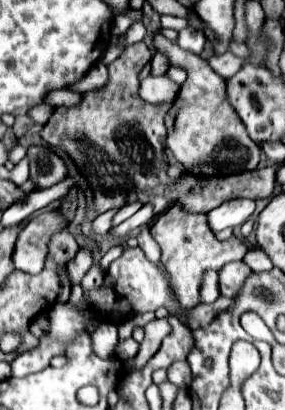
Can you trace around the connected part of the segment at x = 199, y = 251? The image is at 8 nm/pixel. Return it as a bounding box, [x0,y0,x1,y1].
[151,206,247,308]

